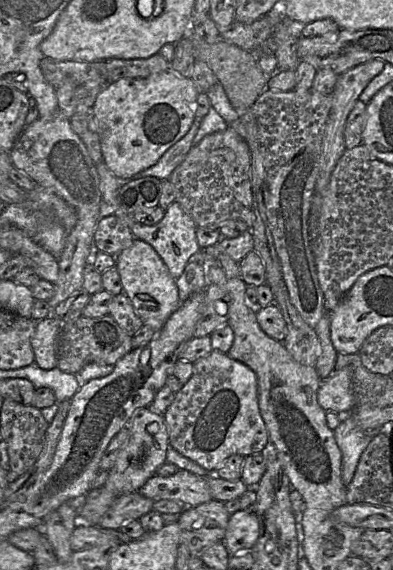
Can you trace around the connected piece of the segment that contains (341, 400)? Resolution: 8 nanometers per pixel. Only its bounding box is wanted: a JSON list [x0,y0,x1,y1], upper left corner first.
[317,368,356,416]

